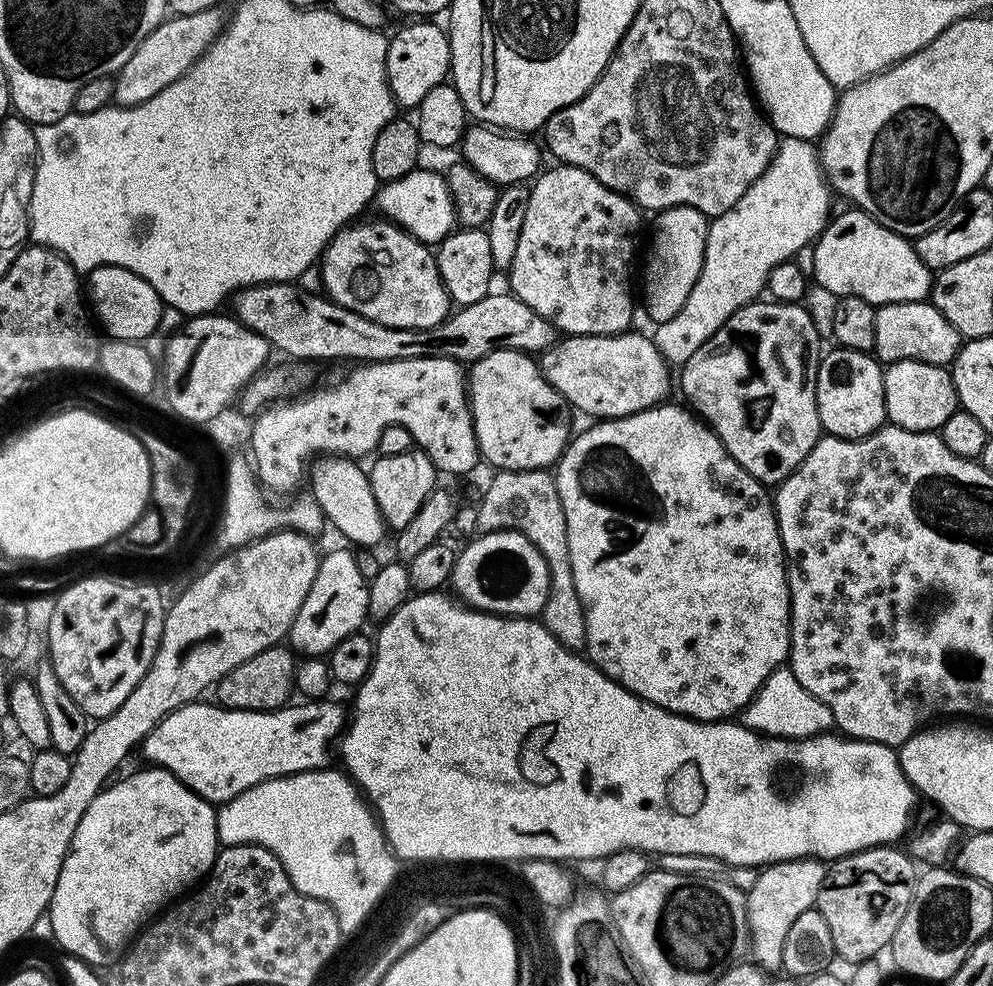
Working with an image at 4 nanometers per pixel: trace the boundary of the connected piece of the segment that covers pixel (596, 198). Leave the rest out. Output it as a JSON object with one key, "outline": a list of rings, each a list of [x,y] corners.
{"outline":[[[557,163],[555,167],[545,167],[531,181],[518,246],[512,264],[506,269],[511,295],[526,302],[534,314],[542,314],[565,337],[617,336],[633,327],[632,271],[636,268],[641,209],[633,200],[602,186],[594,174],[586,174],[578,166]]]}

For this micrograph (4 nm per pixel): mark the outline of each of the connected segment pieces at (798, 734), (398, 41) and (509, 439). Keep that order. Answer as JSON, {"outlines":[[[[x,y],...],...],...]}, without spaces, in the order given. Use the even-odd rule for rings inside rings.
{"outlines":[[[[787,666],[774,669],[770,678],[766,678],[756,697],[745,706],[742,723],[745,728],[752,728],[766,736],[780,736],[784,740],[804,740],[807,736],[827,733],[833,727],[830,706],[826,706],[826,702],[818,702],[818,698],[814,698],[814,694],[810,694],[810,690],[806,690],[802,682],[798,682],[798,678],[794,678],[792,669]]],[[[408,22],[404,29],[388,42],[386,74],[392,96],[401,109],[419,108],[422,98],[434,90],[434,86],[449,79],[452,67],[452,51],[448,45],[448,34],[436,22]]],[[[503,348],[471,361],[466,372],[466,387],[480,455],[485,461],[489,460],[493,464],[493,469],[501,472],[539,468],[548,470],[563,456],[574,432],[573,413],[568,401],[562,398],[562,394],[558,394],[558,390],[554,390],[554,386],[550,386],[550,382],[542,374],[539,363],[529,353]]]]}

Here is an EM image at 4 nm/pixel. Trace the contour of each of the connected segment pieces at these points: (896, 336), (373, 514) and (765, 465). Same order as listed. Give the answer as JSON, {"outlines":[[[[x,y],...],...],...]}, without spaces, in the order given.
{"outlines":[[[[898,302],[882,304],[876,308],[874,318],[874,355],[885,365],[899,360],[921,360],[927,364],[951,365],[960,353],[962,337],[930,302]]],[[[325,456],[317,459],[310,468],[310,484],[312,480],[311,499],[324,511],[325,521],[333,524],[347,543],[352,546],[361,544],[361,549],[372,550],[386,533],[386,525],[378,510],[378,502],[374,502],[374,490],[370,490],[368,472],[360,469],[355,459],[343,456]]],[[[771,298],[742,306],[679,369],[678,388],[680,384],[695,415],[716,433],[728,453],[765,486],[783,482],[814,450],[822,435],[816,405],[816,367],[822,355],[820,332],[804,306],[800,302],[782,304]]]]}

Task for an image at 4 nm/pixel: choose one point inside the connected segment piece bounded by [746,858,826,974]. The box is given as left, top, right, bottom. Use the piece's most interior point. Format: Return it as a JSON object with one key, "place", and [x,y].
{"place":[784,891]}

